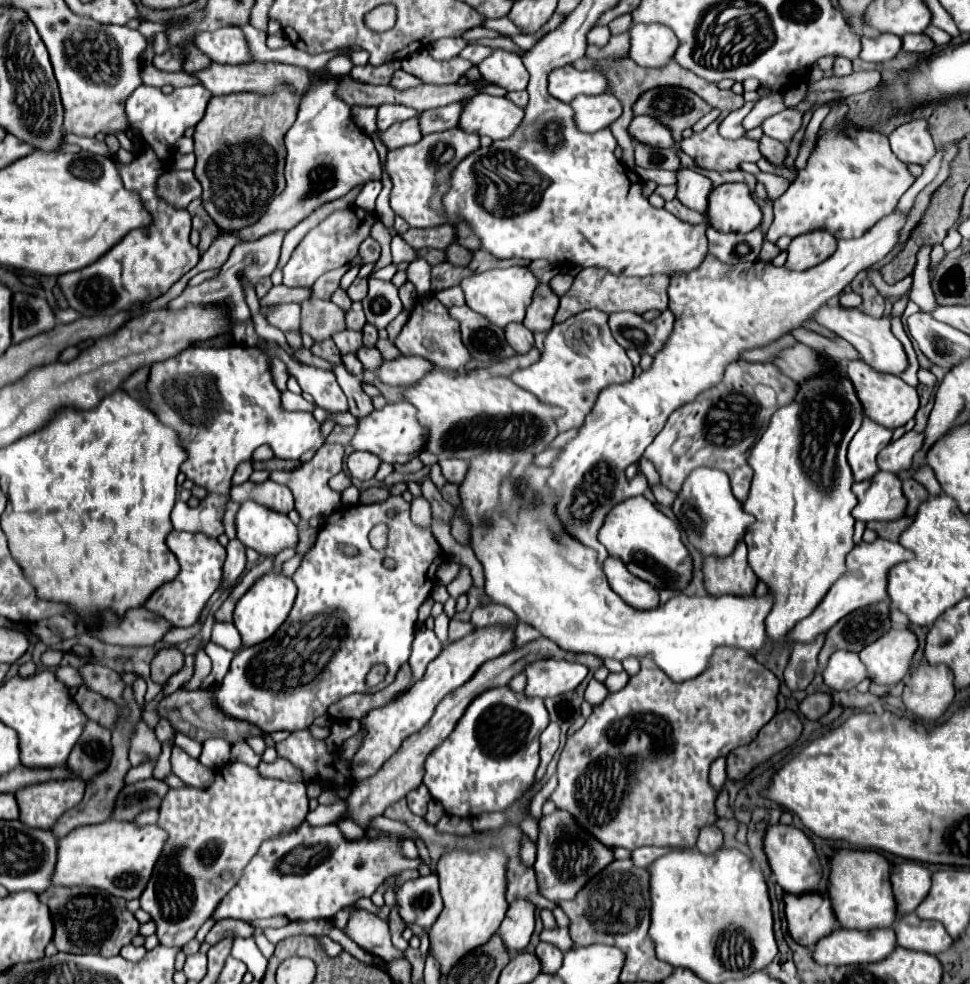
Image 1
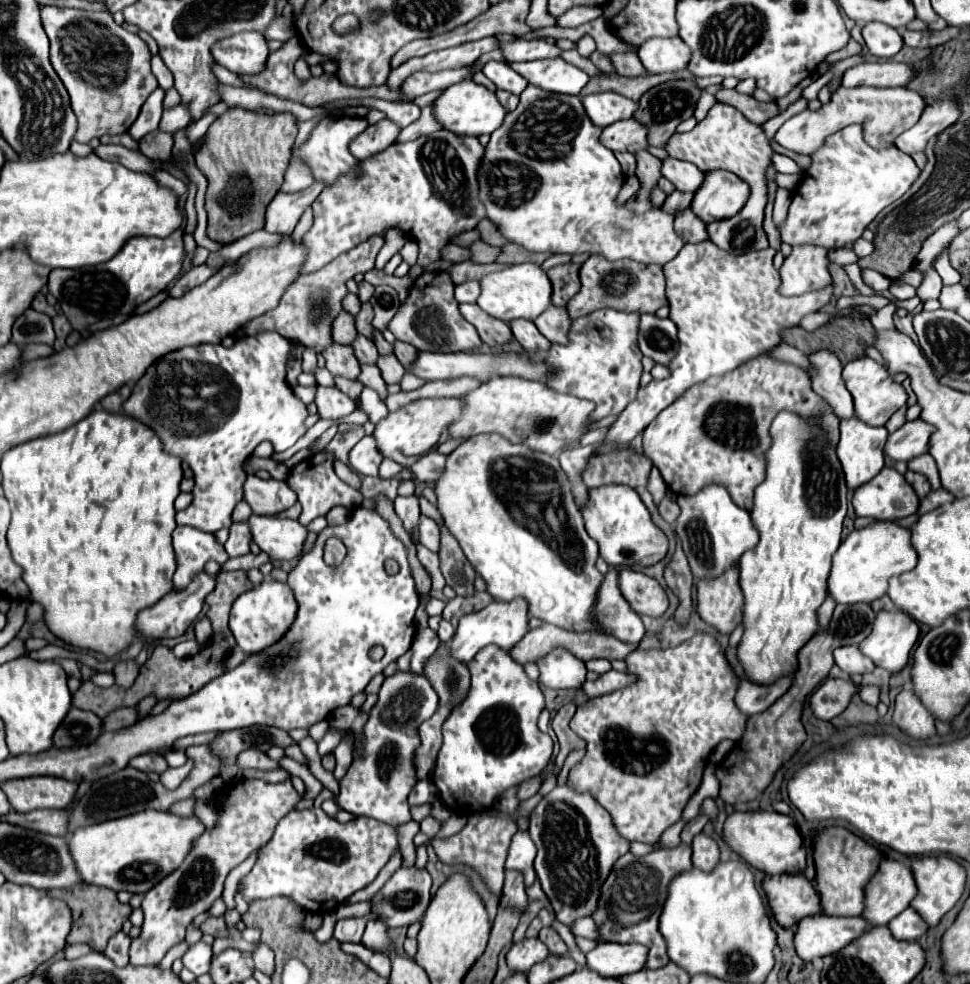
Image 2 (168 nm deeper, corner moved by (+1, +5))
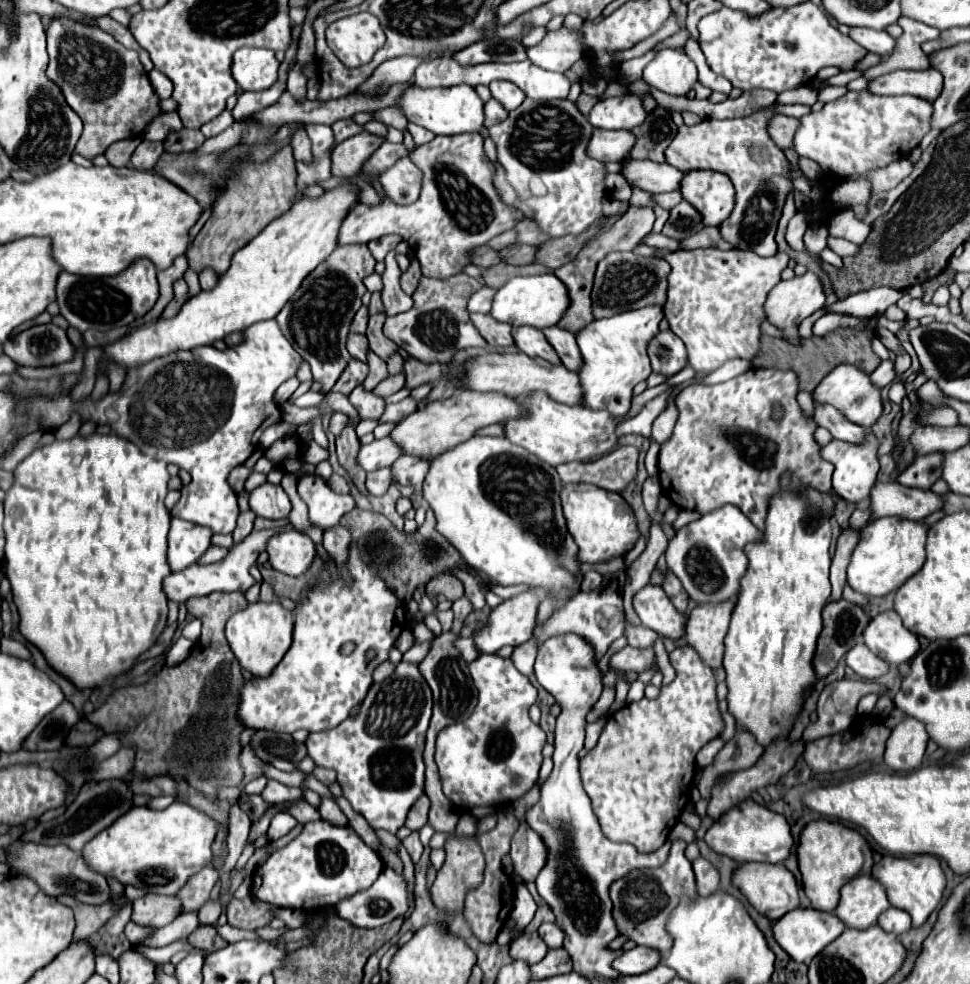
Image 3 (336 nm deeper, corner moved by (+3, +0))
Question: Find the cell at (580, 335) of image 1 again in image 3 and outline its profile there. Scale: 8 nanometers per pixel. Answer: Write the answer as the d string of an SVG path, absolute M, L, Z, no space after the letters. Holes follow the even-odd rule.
M647 306L615 314L611 318L593 320L589 326L577 332L577 344L583 356L583 364L579 368L583 406L607 410L613 418L621 418L629 412L635 384L651 374L647 344L659 332L661 320L663 320L663 308Z

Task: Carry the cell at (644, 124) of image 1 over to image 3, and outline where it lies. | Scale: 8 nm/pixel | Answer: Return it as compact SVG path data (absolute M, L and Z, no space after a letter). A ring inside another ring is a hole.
M593 130L591 142L587 146L587 154L601 162L621 162L629 156L631 146L635 144L635 136L629 130Z

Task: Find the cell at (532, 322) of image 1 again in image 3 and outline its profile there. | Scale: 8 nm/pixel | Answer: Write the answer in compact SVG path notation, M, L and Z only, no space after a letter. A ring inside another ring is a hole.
M547 326L541 330L547 338L547 342L557 350L561 362L565 368L577 372L579 364L581 364L581 354L579 354L579 346L575 340L575 334L569 330L563 330L561 326Z

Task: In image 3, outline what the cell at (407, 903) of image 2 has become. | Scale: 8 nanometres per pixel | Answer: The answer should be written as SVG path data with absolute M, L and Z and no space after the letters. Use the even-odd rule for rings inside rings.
M385 868L371 888L363 890L359 894L353 894L353 896L345 898L339 904L341 904L341 918L349 920L351 924L355 924L359 928L383 926L383 924L395 920L397 916L405 916L409 912L409 888L407 888L407 880L405 880L403 874L395 872L393 868Z

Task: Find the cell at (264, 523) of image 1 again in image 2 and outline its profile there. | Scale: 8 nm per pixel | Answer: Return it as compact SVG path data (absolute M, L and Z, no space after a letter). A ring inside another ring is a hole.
M249 517L253 541L265 551L271 559L285 559L291 561L301 555L303 543L307 539L307 529L293 519L281 517Z

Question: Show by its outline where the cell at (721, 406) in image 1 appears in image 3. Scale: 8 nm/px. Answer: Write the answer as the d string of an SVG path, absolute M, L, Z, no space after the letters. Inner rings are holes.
M753 368L733 380L715 386L691 384L683 388L675 406L679 410L677 424L669 442L661 446L659 452L659 480L663 496L667 496L675 506L683 510L695 510L699 514L711 512L719 506L737 506L757 528L763 528L769 496L779 490L779 476L785 470L793 472L793 482L811 484L817 490L831 490L831 462L821 458L821 446L815 440L815 430L819 428L811 416L803 414L799 402L799 380L793 370L777 368ZM775 408L781 408L781 418L775 420Z

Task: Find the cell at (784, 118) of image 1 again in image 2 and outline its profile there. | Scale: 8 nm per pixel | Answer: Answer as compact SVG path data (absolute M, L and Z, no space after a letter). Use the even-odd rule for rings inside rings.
M843 87L837 89L827 105L823 105L819 111L803 111L795 117L791 117L775 135L775 141L795 153L801 155L813 155L817 149L823 147L825 139L833 133L845 129L847 125L861 125L865 129L865 141L873 149L887 149L895 145L895 139L905 133L909 127L917 123L925 109L925 101L919 93L907 89L907 87L891 87L891 89L877 89L877 87Z

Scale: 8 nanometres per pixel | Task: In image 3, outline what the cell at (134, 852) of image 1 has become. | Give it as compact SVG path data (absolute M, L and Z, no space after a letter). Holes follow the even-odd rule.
M173 802L165 810L151 808L133 808L131 812L117 818L107 830L99 832L87 846L83 848L83 860L99 874L117 878L123 886L131 884L145 892L173 896L195 872L199 872L207 862L211 862L211 842L217 834L217 822L207 814L195 810L185 802Z

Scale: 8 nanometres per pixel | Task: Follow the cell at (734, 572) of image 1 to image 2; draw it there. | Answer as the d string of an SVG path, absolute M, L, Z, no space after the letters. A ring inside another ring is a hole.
M733 567L729 573L713 581L697 581L697 613L699 617L715 627L719 633L733 633L741 623L741 587L737 581L739 569Z

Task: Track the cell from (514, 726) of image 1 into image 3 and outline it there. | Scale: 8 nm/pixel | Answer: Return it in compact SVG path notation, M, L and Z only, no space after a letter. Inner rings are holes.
M481 654L469 664L469 672L473 684L479 692L479 702L475 712L465 720L451 724L439 732L435 762L439 766L441 784L445 796L459 810L471 810L477 806L493 806L493 804L509 804L521 798L525 792L533 788L539 778L539 768L543 762L541 750L545 746L545 732L531 722L529 708L537 702L537 688L523 676L511 658L501 658L499 654Z

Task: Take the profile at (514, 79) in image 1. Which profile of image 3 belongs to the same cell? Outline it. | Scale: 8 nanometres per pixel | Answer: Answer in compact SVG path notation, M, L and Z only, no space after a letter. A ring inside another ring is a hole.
M495 80L489 84L491 88L491 94L495 100L499 100L507 110L515 110L523 100L525 100L525 94L511 82L505 82L505 80Z

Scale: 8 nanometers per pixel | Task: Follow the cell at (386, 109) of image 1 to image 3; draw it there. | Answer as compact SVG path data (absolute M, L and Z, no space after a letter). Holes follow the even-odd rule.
M413 122L407 124L407 130L411 132L411 136L413 136L413 140L415 140L417 146L419 146L419 144L425 144L425 142L429 142L429 140L433 140L433 136L435 136L433 132L429 132L429 130L425 130L425 128L413 124Z

